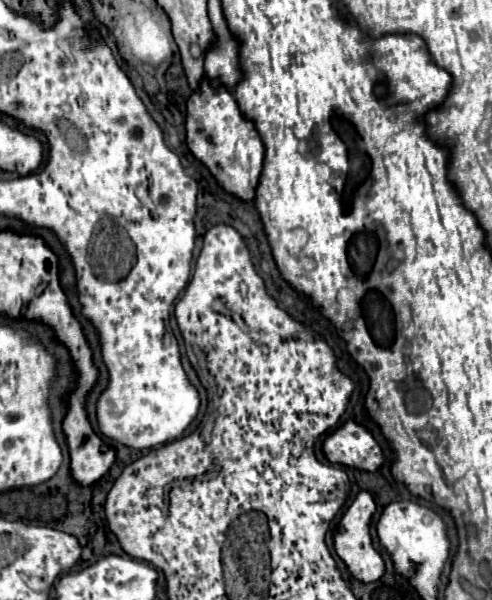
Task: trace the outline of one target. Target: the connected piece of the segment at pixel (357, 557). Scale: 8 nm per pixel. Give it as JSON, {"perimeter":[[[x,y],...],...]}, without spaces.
{"perimeter":[[[362,490],[354,498],[354,502],[348,506],[344,516],[340,518],[340,526],[338,526],[336,534],[334,534],[334,550],[336,550],[338,558],[346,564],[352,578],[356,578],[360,582],[376,582],[384,574],[384,560],[374,550],[372,538],[370,538],[370,520],[372,520],[374,512],[376,512],[374,498],[368,492]]]}

